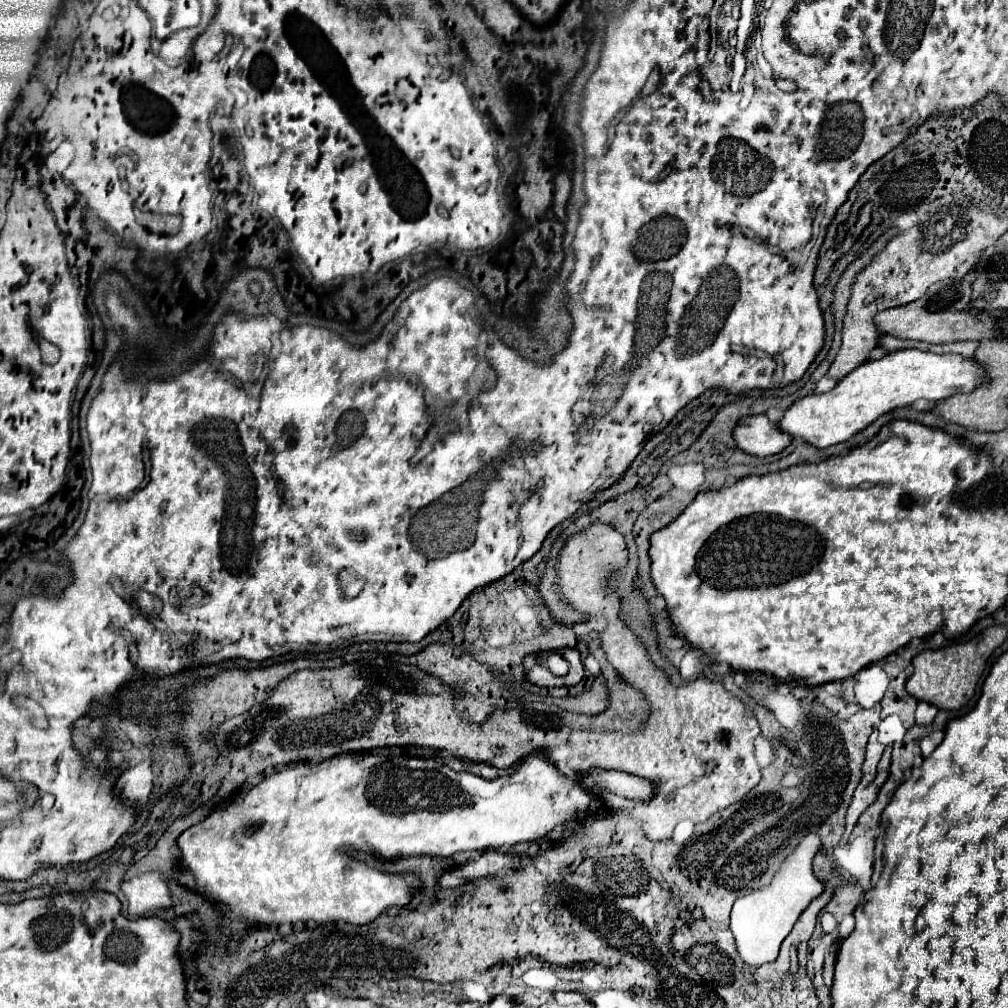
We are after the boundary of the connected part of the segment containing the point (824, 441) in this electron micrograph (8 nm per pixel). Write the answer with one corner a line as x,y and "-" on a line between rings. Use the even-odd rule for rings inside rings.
897,350
879,360
869,360
849,372
837,386
823,394
807,394
795,400
775,426
791,438
803,438
815,448
827,448
849,440
875,418
913,404
915,400
939,402
959,392
971,392
983,378
983,370
957,354
933,354
921,350

